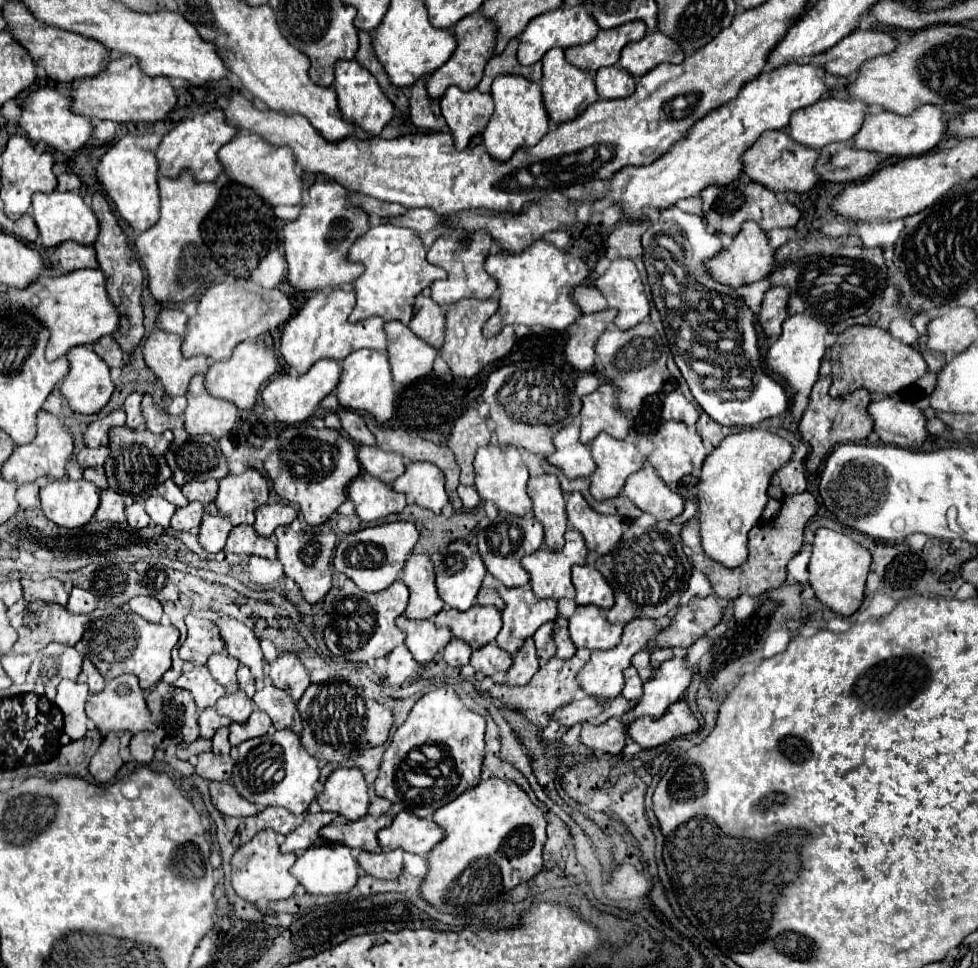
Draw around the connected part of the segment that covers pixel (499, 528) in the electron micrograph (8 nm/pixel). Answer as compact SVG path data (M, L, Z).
M500 513L496 521L492 521L486 529L478 531L478 553L488 569L488 573L504 583L506 587L524 587L528 585L530 577L522 567L522 557L538 551L544 543L544 529L534 517L518 517Z

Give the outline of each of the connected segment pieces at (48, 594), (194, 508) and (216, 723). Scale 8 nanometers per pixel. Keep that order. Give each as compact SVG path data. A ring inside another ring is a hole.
M24 577L20 583L24 587L24 599L26 601L42 599L42 601L60 603L60 605L66 605L66 601L68 601L68 593L64 591L64 583L56 577L48 577L42 581L32 581L32 579Z
M192 501L186 507L176 509L170 525L174 529L178 529L178 531L196 531L198 529L198 523L202 523L202 515L204 515L202 503Z
M206 707L204 711L200 711L198 725L200 725L200 737L210 739L218 727L228 727L230 719L222 719L222 715L214 711L214 707Z

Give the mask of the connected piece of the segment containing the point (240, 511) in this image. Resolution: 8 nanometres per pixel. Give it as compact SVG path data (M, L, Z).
M256 469L220 479L216 507L232 519L232 525L254 523L254 511L268 503L268 481Z

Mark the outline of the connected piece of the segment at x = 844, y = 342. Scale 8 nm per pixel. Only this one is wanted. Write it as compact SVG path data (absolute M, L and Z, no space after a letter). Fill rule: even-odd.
M854 325L838 335L838 341L832 347L832 387L830 395L838 397L850 393L858 387L866 387L870 393L892 395L910 385L928 373L928 365L922 359L920 351L912 345L902 343L892 337L888 331L870 325Z

